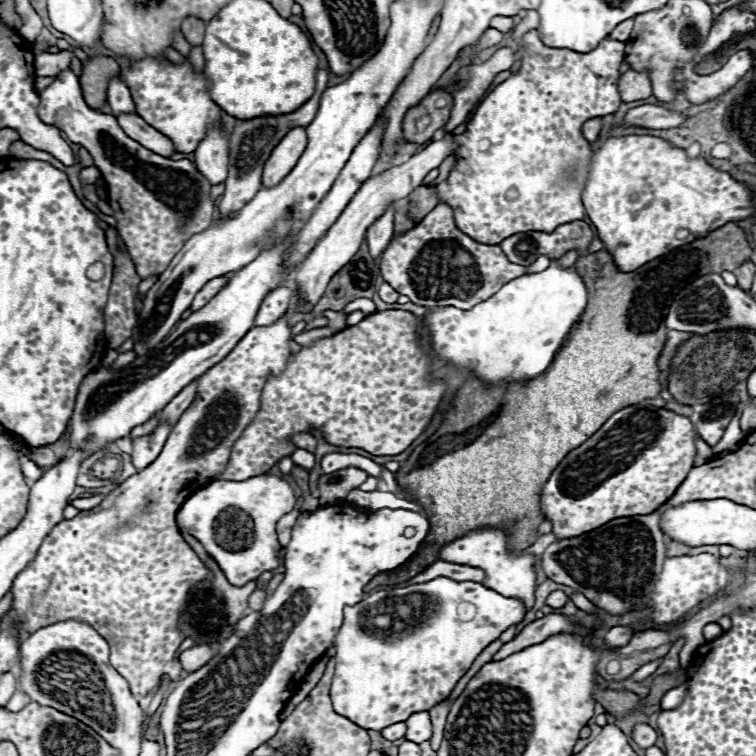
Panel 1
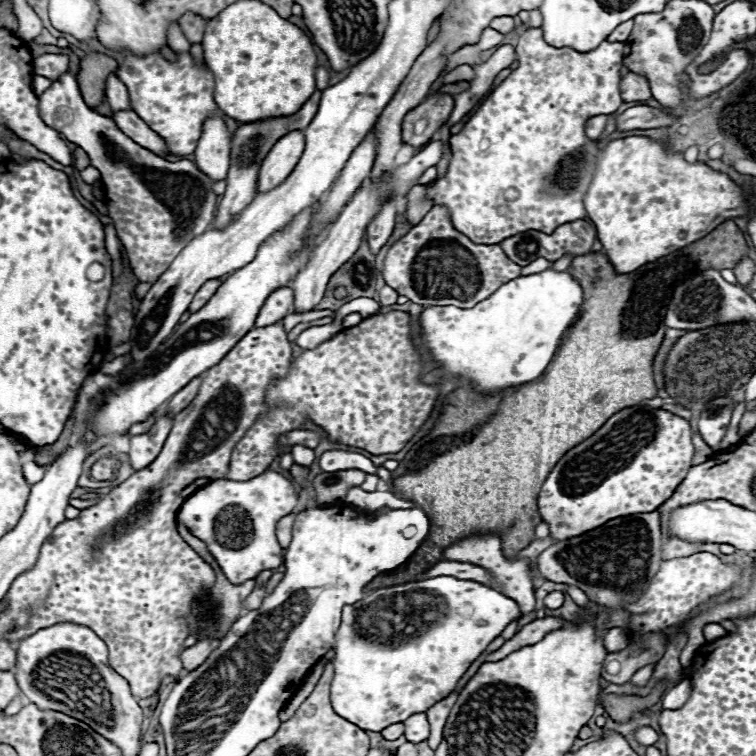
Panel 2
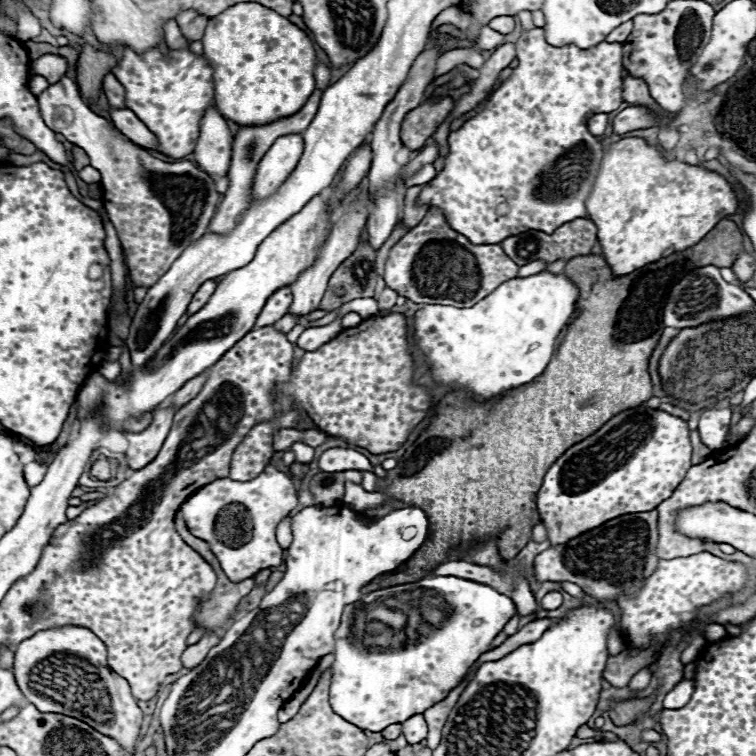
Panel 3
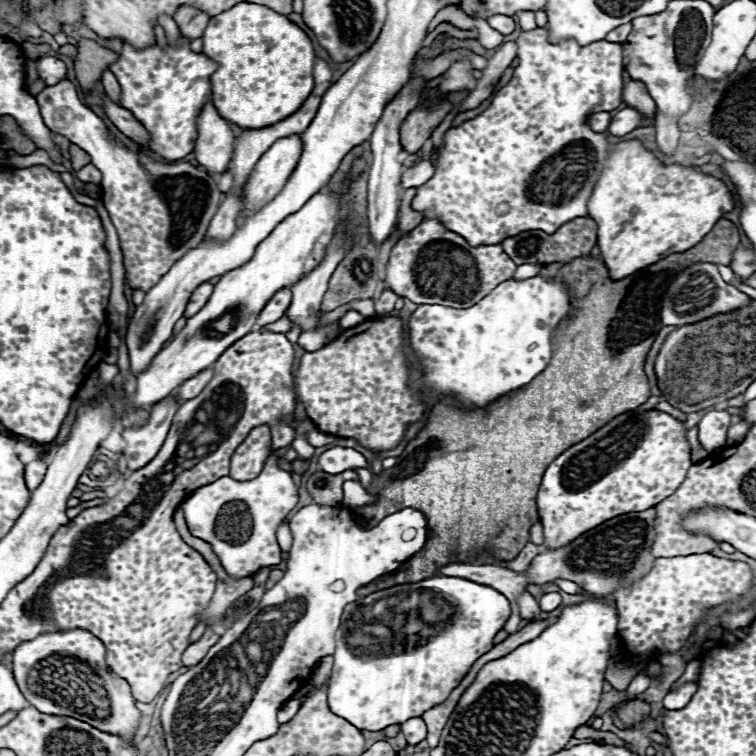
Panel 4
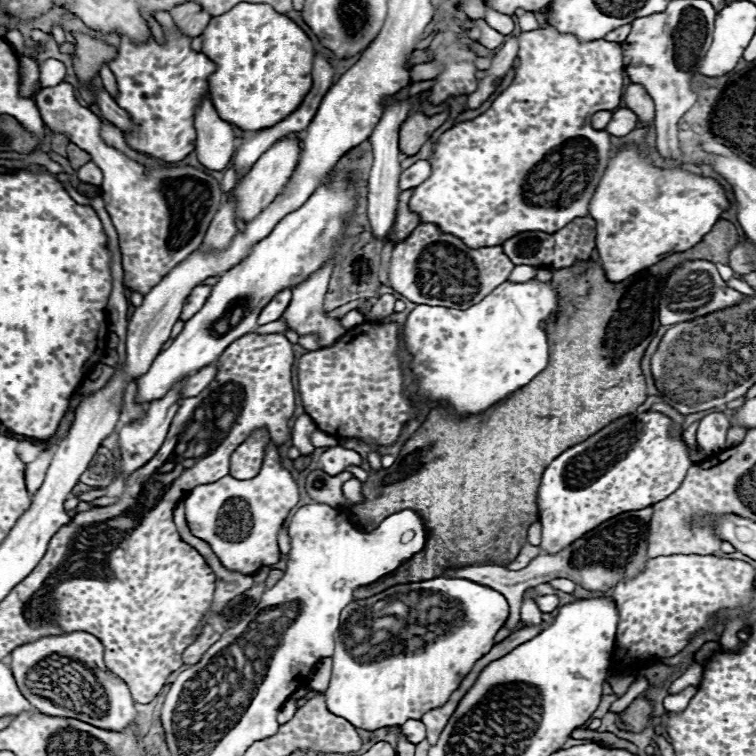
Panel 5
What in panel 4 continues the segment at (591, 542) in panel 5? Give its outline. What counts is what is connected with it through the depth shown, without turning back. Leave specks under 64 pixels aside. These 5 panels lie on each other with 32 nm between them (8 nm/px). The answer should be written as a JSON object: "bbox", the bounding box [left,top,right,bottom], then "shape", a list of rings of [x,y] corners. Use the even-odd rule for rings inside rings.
{"bbox":[438,510,654,634],"shape":[[[654,510],[646,512],[630,512],[630,514],[620,514],[594,530],[588,530],[568,546],[554,550],[554,552],[542,552],[538,554],[528,570],[524,572],[514,572],[498,564],[448,564],[440,568],[438,574],[444,576],[454,576],[454,578],[468,578],[472,582],[480,582],[486,586],[492,586],[500,594],[504,594],[510,600],[512,606],[512,616],[506,624],[506,630],[512,634],[518,630],[518,596],[522,590],[530,584],[546,584],[558,578],[572,580],[580,588],[592,592],[598,598],[608,598],[614,594],[618,586],[628,586],[636,582],[640,576],[644,576],[652,568],[654,556],[650,556],[650,546],[654,540]]]}

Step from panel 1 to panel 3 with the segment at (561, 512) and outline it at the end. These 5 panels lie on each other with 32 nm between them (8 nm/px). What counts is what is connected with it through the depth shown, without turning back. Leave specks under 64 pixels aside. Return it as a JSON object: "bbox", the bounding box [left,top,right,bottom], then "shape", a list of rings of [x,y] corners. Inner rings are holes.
{"bbox":[538,408,692,546],"shape":[[[630,408],[608,420],[598,432],[568,448],[546,472],[542,488],[538,492],[538,512],[546,526],[546,538],[550,546],[560,546],[582,532],[588,532],[606,520],[632,512],[654,510],[660,502],[672,496],[676,486],[684,480],[692,456],[688,438],[688,426],[684,420],[652,408]]]}

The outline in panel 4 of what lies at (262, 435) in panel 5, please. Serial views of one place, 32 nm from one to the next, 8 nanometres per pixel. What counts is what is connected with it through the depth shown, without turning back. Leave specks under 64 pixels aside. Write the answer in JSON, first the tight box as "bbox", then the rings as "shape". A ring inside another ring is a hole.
{"bbox":[230,426,270,480],"shape":[[[258,426],[236,448],[230,462],[230,476],[234,480],[252,480],[260,474],[262,464],[270,454],[270,428]]]}

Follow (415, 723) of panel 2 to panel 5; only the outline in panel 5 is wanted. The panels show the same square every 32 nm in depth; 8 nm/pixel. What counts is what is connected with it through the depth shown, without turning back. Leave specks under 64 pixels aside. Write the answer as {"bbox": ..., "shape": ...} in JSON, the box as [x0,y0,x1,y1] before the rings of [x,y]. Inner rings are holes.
{"bbox":[402,720,426,744],"shape":[[[408,720],[406,724],[402,724],[402,732],[412,744],[418,744],[426,738],[426,728],[424,728],[422,720]]]}

